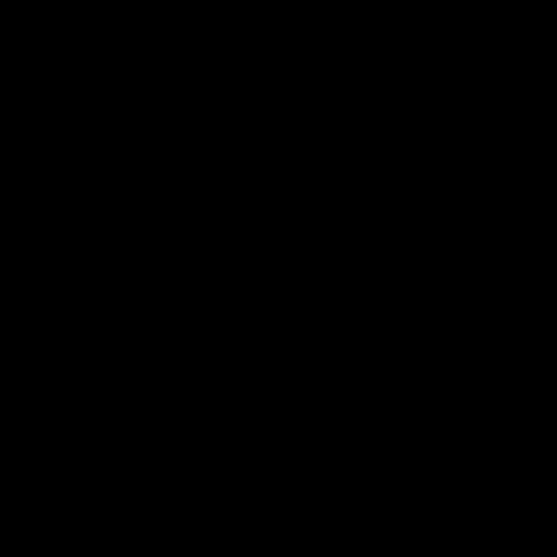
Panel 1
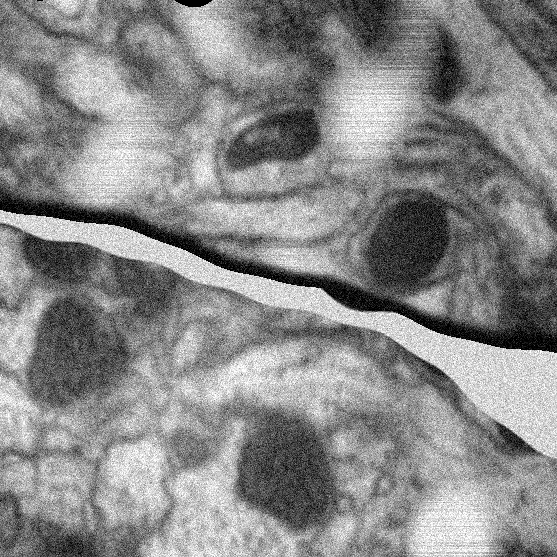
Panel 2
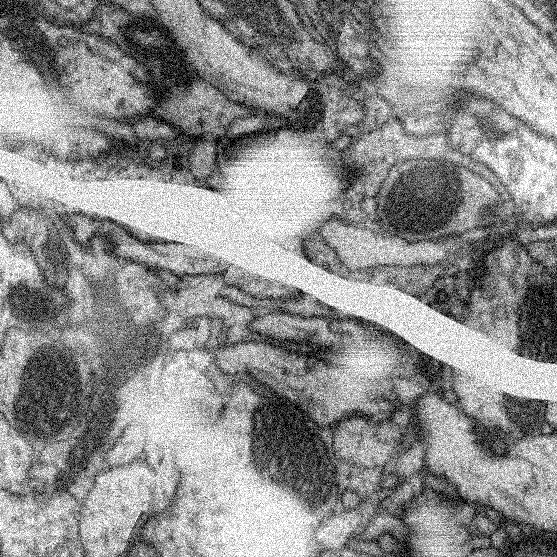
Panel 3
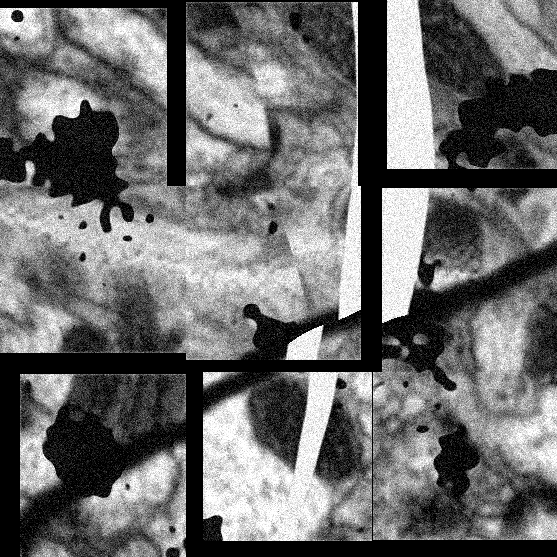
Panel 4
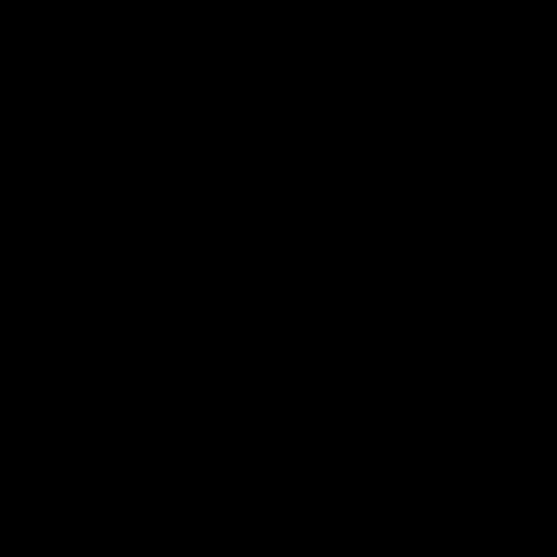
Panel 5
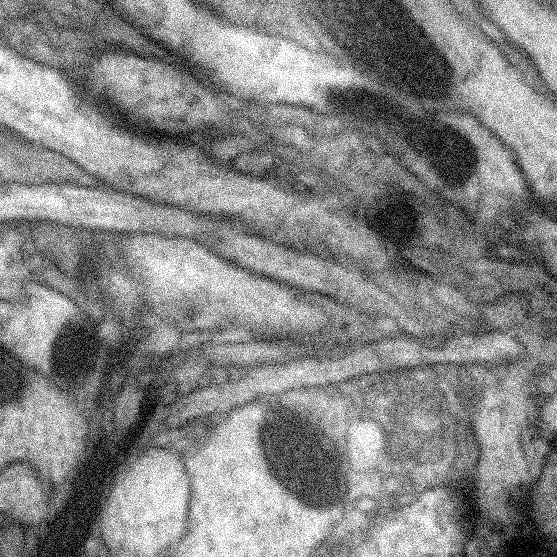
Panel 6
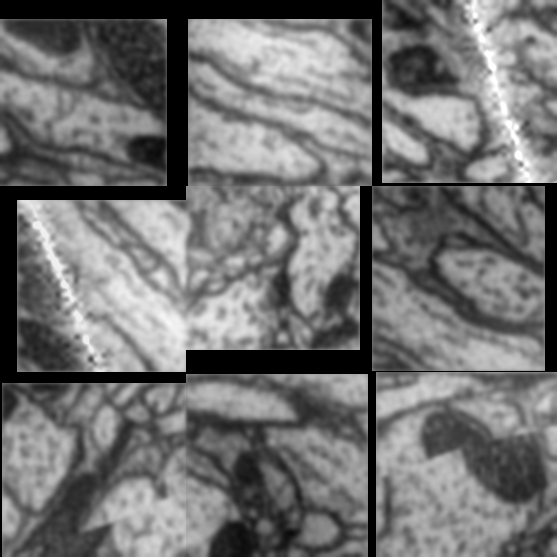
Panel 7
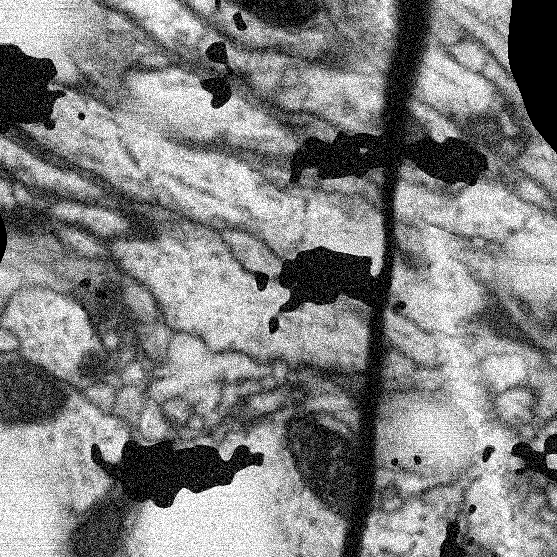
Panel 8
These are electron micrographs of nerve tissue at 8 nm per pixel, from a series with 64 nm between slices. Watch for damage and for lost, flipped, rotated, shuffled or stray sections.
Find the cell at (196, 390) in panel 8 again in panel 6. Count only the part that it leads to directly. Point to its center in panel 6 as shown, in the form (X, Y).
(194, 367)

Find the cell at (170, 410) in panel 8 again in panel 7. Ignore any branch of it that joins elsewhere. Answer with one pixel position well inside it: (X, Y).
(136, 413)

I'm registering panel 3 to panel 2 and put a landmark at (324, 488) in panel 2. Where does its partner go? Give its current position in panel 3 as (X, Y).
(328, 481)

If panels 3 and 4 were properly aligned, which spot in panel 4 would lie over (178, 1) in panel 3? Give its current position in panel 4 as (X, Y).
(143, 37)

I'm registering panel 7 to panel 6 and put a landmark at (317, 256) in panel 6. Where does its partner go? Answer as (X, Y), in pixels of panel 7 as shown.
(296, 96)

